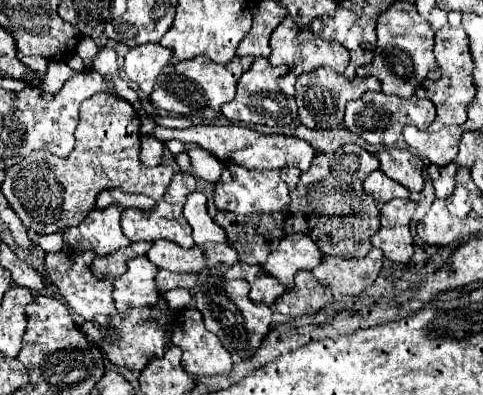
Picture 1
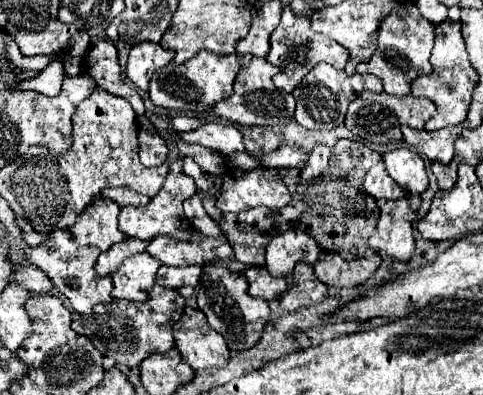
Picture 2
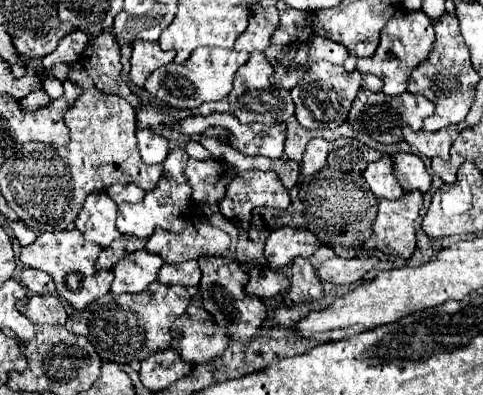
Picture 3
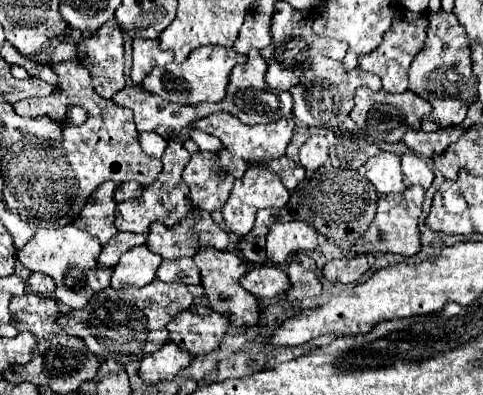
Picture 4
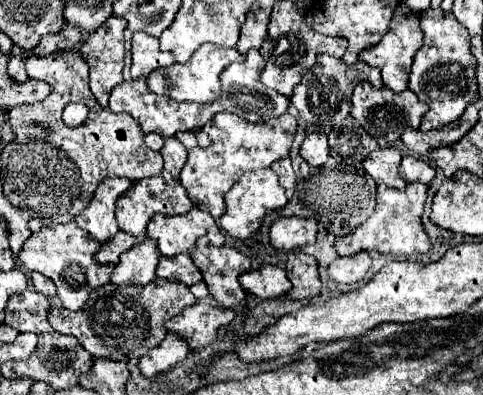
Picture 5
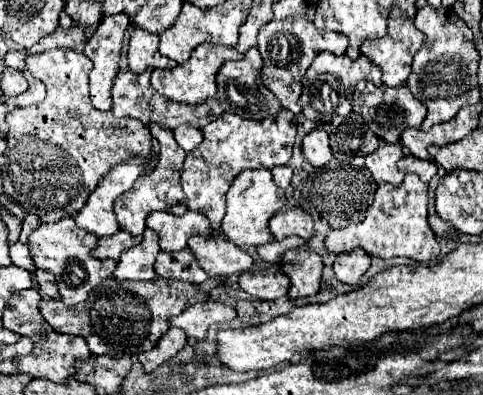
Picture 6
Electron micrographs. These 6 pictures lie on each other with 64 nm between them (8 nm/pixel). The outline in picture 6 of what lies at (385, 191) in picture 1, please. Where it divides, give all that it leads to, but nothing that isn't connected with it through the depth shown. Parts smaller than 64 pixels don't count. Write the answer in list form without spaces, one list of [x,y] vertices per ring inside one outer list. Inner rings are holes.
[[[382,144],[376,152],[366,156],[366,168],[372,172],[374,180],[400,184],[404,180],[404,174],[398,170],[396,162],[402,158],[402,146],[400,144]]]

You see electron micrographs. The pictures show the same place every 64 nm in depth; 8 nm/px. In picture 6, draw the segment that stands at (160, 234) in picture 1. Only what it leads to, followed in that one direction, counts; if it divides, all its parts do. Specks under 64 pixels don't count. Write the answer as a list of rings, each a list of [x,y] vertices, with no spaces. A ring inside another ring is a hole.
[[[156,122],[148,124],[150,134],[160,142],[160,162],[158,168],[154,170],[154,174],[136,180],[136,184],[132,184],[132,188],[124,194],[120,194],[114,202],[114,212],[118,218],[118,224],[122,230],[128,230],[130,234],[142,234],[146,224],[146,216],[154,210],[166,210],[172,214],[184,214],[186,212],[186,202],[184,202],[184,194],[182,194],[182,186],[180,186],[180,172],[182,172],[182,164],[186,158],[186,152],[178,146],[178,142],[174,140],[174,132],[170,128],[164,128]]]

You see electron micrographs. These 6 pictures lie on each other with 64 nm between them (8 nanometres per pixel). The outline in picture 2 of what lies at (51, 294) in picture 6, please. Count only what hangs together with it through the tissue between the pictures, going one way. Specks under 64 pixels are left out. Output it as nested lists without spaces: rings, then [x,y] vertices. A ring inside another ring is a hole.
[[[14,266],[14,278],[16,278],[18,284],[24,284],[34,294],[46,294],[46,292],[54,290],[52,280],[48,280],[48,276],[40,268],[36,268],[36,266],[32,266],[32,268],[20,266],[18,270]]]

